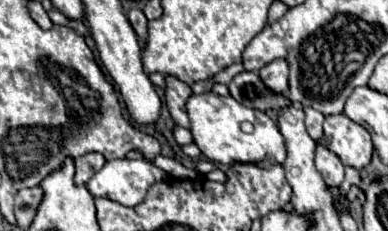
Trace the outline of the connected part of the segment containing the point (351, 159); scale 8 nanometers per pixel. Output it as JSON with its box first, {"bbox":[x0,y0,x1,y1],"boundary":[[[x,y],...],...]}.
{"bbox":[318,115,372,169],"boundary":[[[330,115],[324,119],[324,135],[318,141],[328,151],[336,153],[342,165],[362,169],[370,163],[372,157],[372,141],[370,133],[346,119],[346,115]]]}

